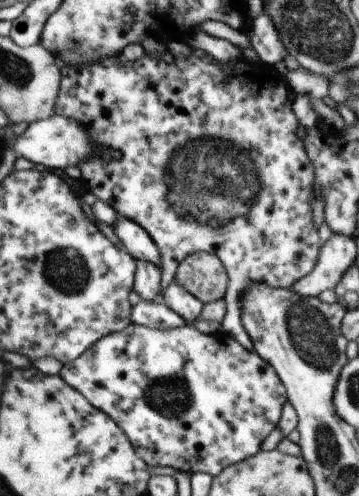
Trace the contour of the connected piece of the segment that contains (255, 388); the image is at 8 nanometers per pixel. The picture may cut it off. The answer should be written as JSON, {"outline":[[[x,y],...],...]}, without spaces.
{"outline":[[[130,323],[120,332],[113,332],[102,337],[76,360],[63,365],[59,376],[66,384],[69,384],[70,388],[79,392],[89,404],[109,416],[113,423],[121,428],[121,431],[131,442],[133,451],[149,468],[157,466],[171,467],[176,471],[184,471],[191,475],[206,473],[211,477],[217,477],[223,468],[254,456],[260,451],[261,444],[267,439],[267,436],[277,427],[282,416],[283,406],[288,402],[285,386],[271,364],[260,358],[254,351],[243,348],[229,334],[202,334],[191,324],[160,330]]]}

